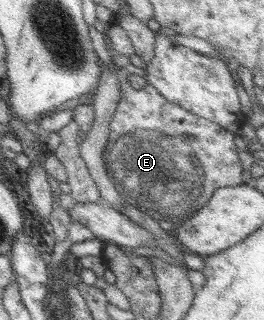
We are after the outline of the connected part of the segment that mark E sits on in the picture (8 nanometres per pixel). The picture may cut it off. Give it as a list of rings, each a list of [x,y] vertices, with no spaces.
[[[131,64],[116,69],[119,101],[101,160],[123,201],[156,221],[177,224],[199,210],[215,189],[243,184],[233,133],[167,102],[147,82],[139,90],[131,88],[127,75],[144,78],[143,69]]]

